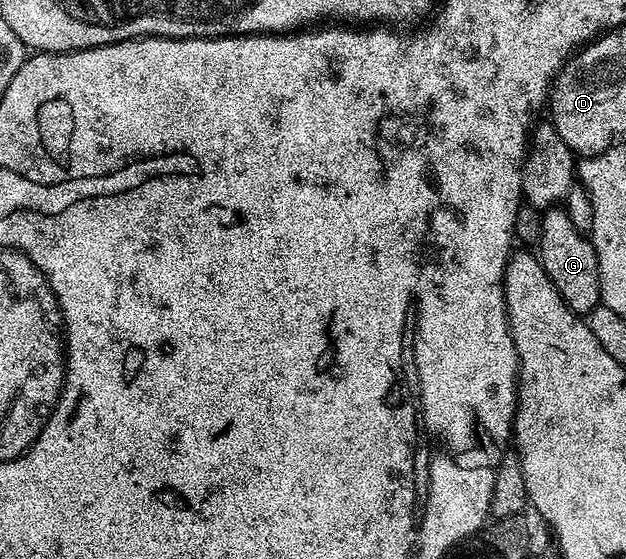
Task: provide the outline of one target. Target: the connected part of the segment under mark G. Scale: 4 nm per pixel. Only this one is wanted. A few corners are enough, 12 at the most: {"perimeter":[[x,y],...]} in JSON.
{"perimeter":[[542,212],[540,259],[560,298],[588,314],[601,298],[598,255],[574,220]]}

